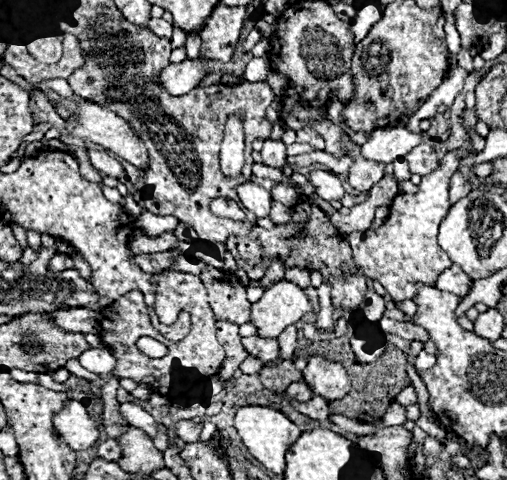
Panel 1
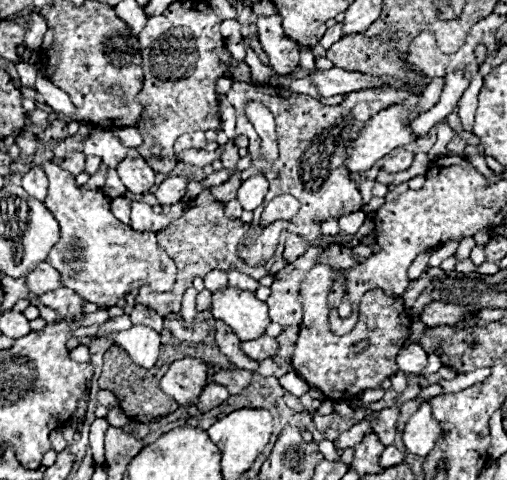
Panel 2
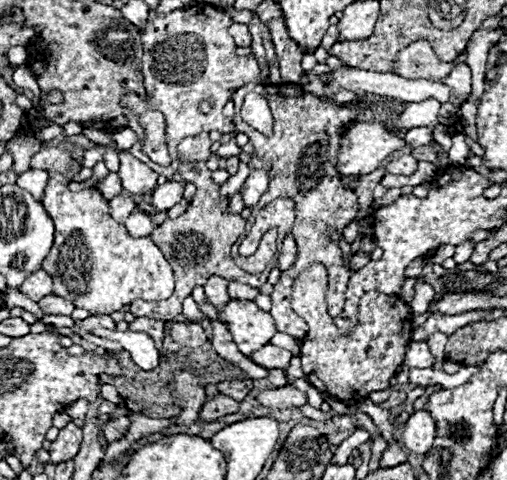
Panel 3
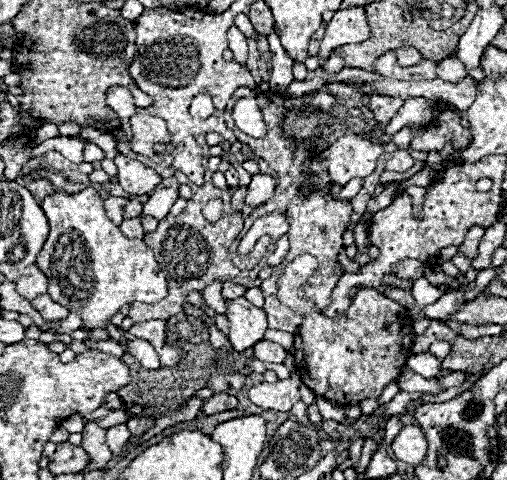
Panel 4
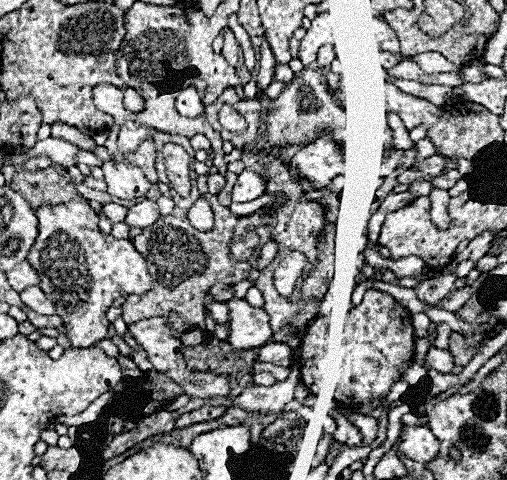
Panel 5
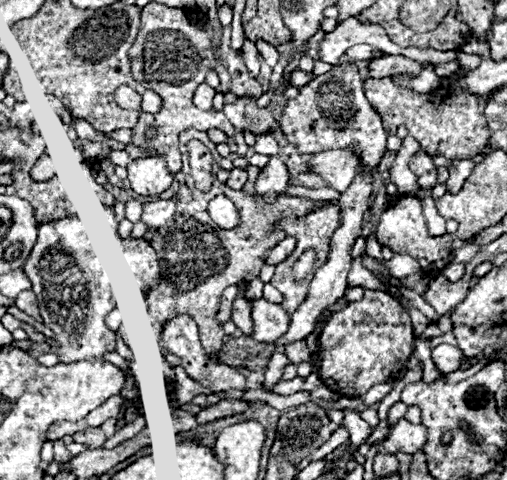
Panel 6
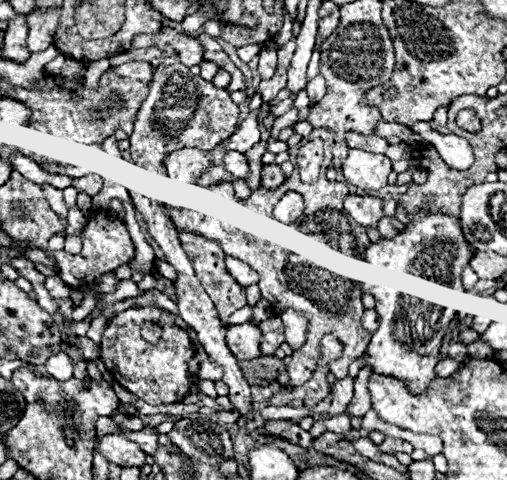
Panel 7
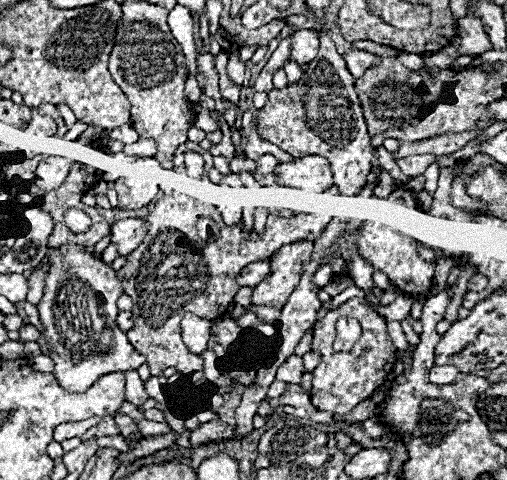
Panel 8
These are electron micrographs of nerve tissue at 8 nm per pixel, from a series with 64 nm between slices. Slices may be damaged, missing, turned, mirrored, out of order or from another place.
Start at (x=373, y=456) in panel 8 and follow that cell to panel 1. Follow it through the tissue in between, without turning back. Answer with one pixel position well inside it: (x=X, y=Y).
(x=73, y=425)

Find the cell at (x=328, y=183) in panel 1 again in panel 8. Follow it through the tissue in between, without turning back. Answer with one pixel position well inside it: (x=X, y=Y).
(x=128, y=233)

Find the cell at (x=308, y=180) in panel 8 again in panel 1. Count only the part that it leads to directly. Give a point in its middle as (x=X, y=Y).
(x=97, y=126)

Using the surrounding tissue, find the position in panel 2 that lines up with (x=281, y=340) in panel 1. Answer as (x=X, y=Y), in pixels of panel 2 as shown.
(x=233, y=338)

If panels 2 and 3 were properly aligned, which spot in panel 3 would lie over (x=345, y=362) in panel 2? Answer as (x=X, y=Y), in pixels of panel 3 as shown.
(x=353, y=364)

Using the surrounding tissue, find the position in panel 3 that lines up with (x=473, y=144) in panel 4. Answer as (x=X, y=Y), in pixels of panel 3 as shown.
(x=481, y=154)

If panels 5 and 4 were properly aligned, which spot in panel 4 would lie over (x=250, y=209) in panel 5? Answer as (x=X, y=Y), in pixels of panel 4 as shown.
(x=263, y=209)

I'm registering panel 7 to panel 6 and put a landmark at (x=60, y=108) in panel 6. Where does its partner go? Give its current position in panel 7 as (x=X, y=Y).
(x=458, y=104)

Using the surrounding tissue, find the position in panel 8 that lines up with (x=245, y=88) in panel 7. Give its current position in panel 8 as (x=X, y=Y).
(x=257, y=87)

